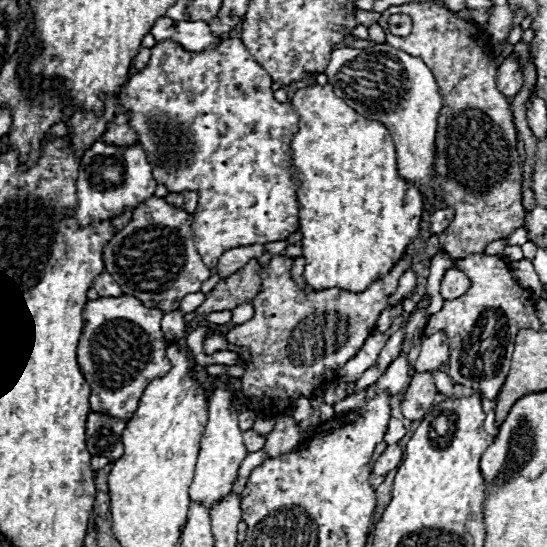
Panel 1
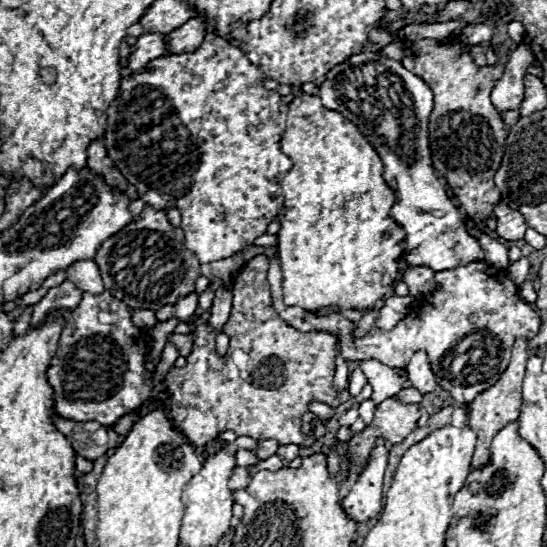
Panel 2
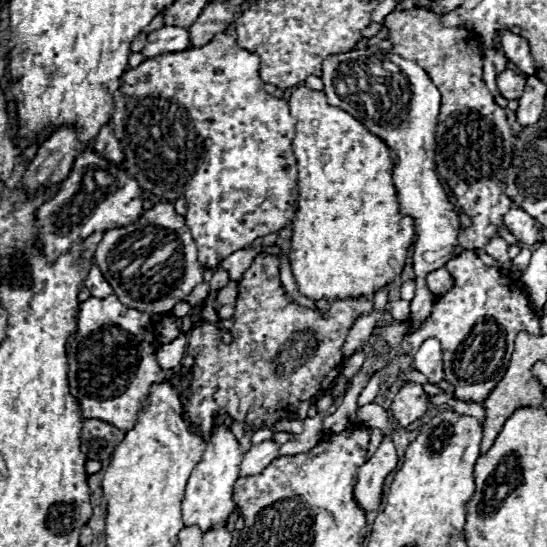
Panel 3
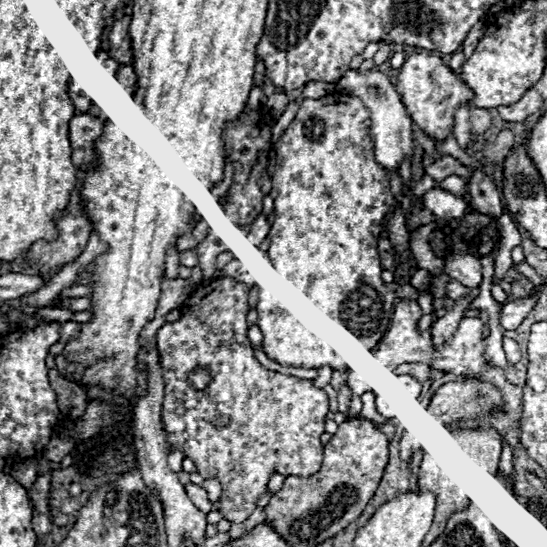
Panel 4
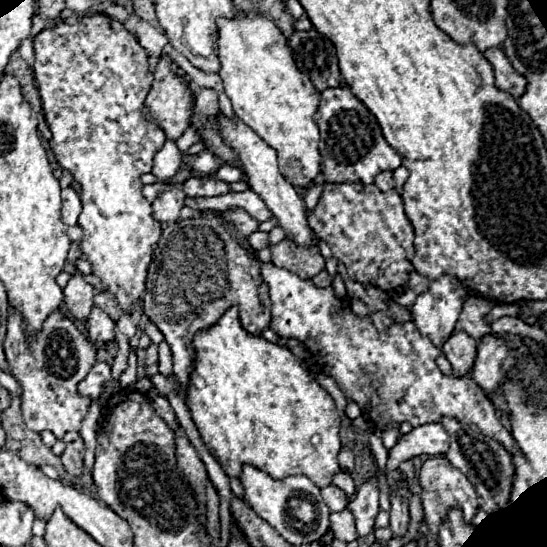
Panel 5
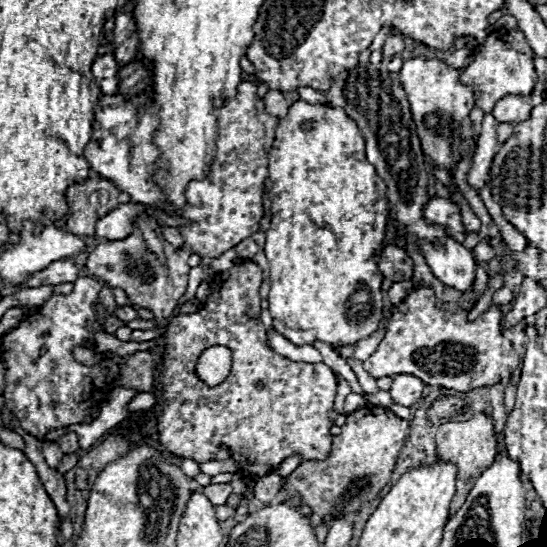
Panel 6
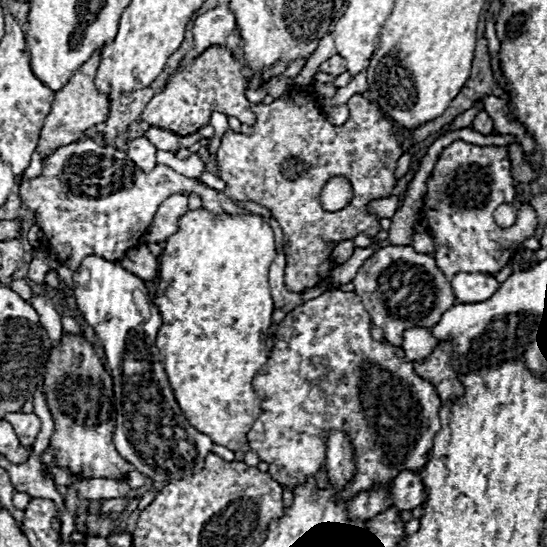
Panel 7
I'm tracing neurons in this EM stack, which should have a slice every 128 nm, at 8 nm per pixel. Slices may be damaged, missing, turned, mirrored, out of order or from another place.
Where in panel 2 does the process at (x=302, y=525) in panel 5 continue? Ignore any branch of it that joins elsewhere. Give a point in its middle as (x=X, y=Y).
(x=391, y=105)

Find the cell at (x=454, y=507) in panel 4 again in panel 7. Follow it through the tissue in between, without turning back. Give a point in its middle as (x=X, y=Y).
(x=78, y=104)

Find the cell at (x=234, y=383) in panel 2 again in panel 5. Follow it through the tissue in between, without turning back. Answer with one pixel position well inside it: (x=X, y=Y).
(x=198, y=270)

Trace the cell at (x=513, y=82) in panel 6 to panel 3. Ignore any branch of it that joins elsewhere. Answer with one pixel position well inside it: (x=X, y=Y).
(x=531, y=106)

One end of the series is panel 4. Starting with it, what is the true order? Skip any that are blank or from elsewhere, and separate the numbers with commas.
4, 6, 7, 2, 3, 1, 5

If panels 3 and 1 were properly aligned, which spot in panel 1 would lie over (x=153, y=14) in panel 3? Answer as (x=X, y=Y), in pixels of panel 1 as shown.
(x=153, y=14)

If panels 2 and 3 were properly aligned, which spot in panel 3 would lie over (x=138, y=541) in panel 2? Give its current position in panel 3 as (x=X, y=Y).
(x=138, y=541)

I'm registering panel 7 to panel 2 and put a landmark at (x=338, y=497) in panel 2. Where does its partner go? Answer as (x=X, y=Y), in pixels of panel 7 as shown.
(x=226, y=46)

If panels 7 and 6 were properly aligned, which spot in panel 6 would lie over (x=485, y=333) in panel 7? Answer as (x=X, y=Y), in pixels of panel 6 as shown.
(x=58, y=230)

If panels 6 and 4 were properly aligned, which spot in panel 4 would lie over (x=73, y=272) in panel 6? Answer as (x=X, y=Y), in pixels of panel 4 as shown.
(x=61, y=282)

